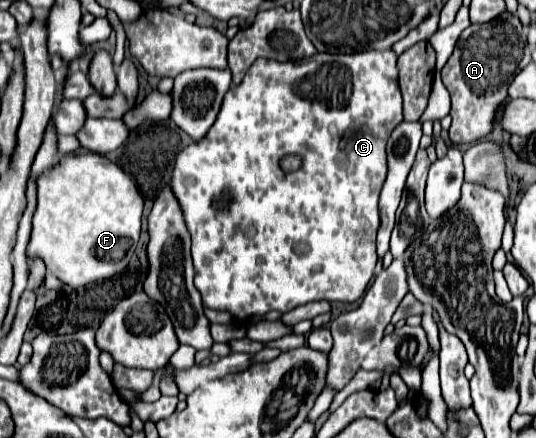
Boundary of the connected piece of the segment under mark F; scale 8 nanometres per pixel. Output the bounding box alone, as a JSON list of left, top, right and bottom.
[26,152,144,288]

